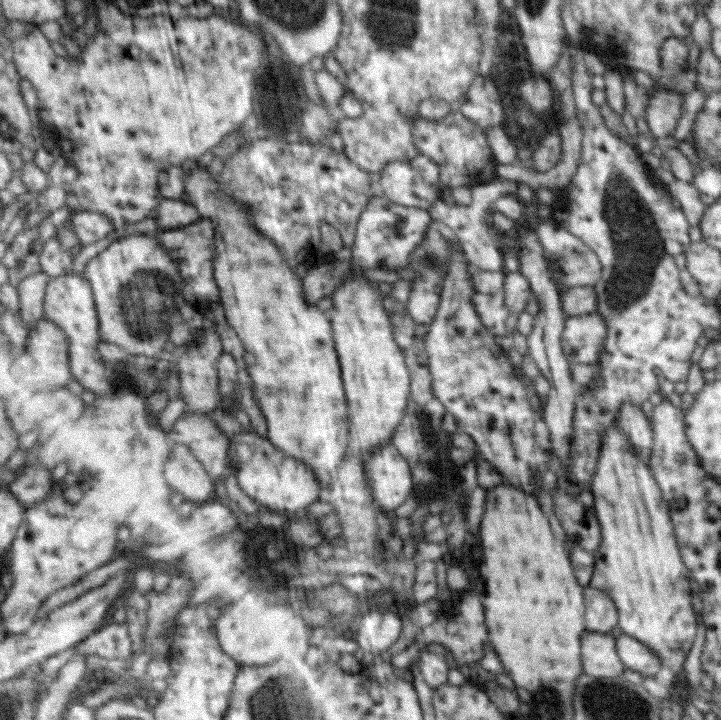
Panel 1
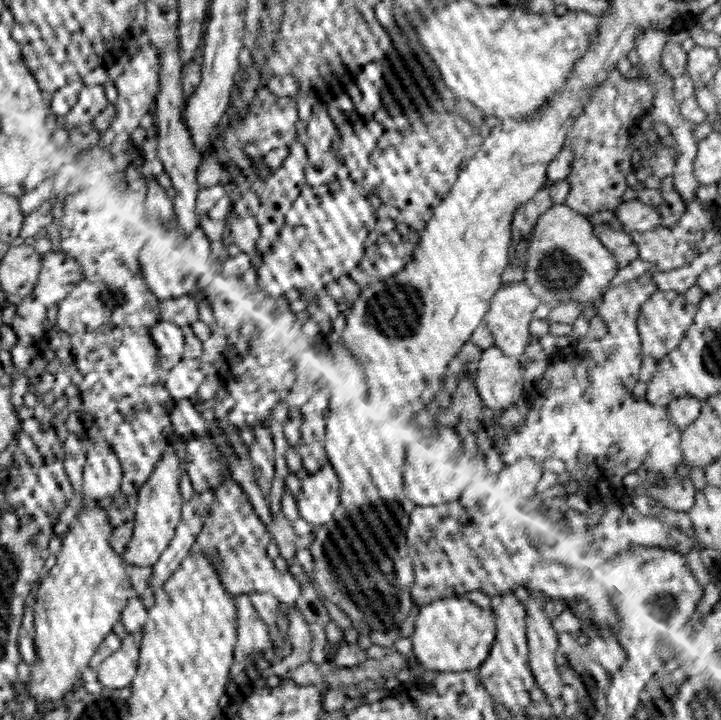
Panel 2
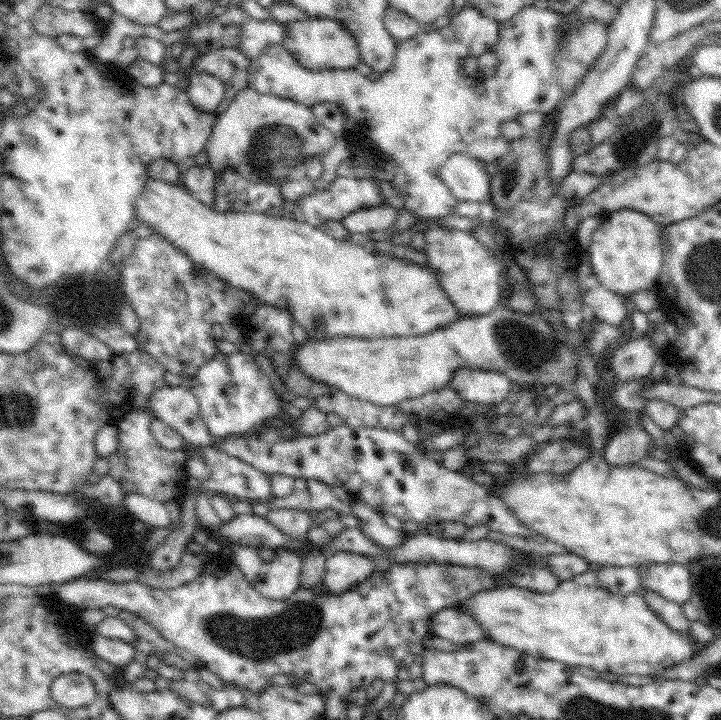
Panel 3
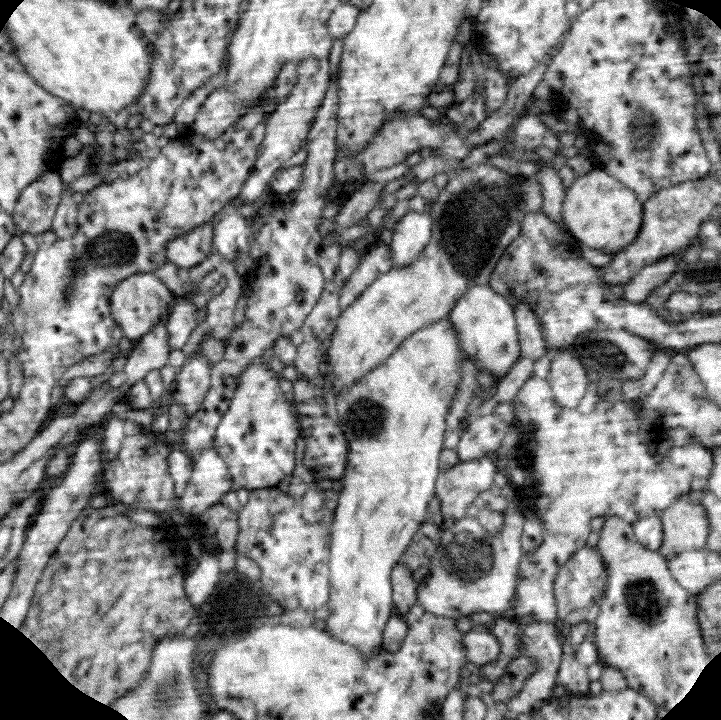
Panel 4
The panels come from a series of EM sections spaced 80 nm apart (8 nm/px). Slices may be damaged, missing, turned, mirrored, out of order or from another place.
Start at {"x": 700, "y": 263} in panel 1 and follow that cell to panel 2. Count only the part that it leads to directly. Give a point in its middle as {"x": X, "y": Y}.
{"x": 20, "y": 270}

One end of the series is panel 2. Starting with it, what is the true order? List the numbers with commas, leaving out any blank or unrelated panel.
2, 4, 3, 1

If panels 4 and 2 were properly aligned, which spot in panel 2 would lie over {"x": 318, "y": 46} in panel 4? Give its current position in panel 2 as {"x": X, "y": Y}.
{"x": 132, "y": 577}

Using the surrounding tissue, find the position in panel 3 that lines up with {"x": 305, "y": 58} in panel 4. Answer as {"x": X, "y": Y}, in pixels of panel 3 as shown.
{"x": 568, "y": 586}

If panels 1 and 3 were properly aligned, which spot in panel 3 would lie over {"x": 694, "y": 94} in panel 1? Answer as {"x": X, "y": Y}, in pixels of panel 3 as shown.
{"x": 110, "y": 706}

